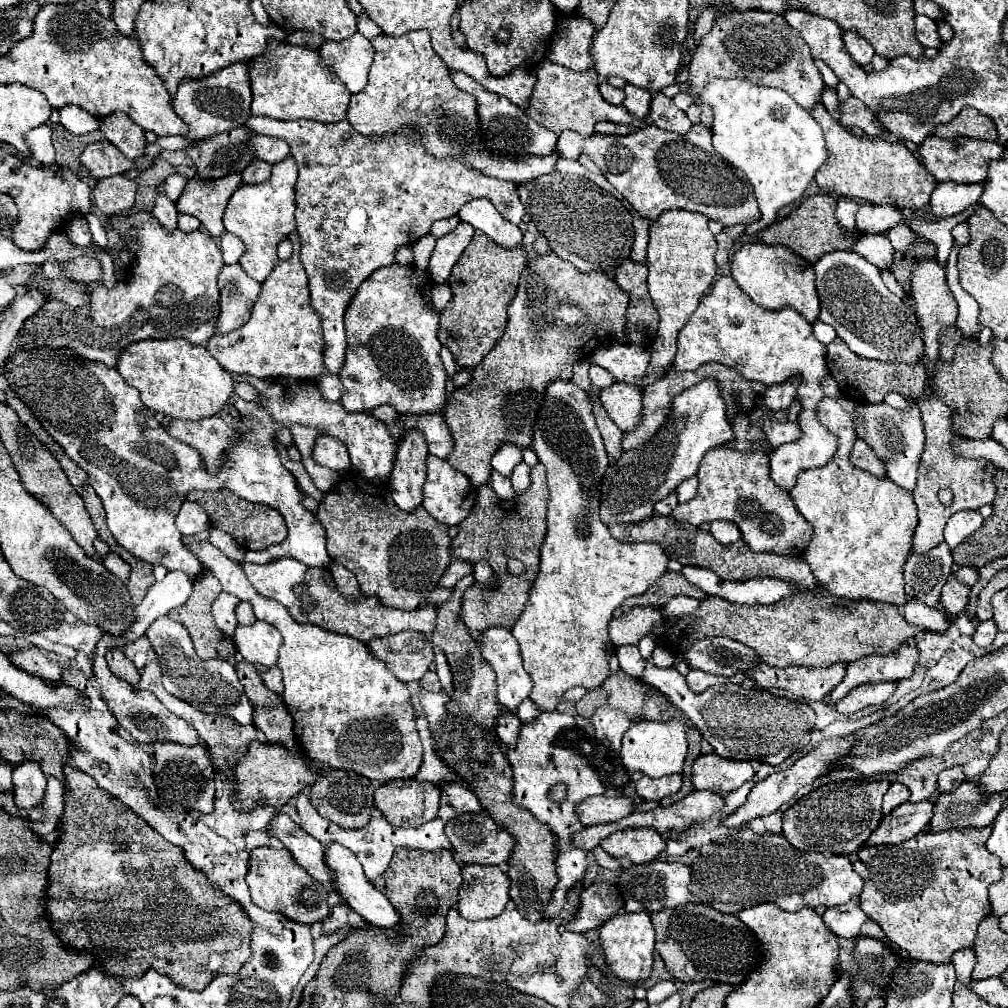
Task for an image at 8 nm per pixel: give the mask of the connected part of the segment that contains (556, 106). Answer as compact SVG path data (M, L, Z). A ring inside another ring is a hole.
M547 60L541 64L541 68L537 72L537 84L529 98L529 108L525 112L535 122L553 130L555 134L561 134L563 130L573 130L583 136L589 136L589 134L593 134L593 126L601 120L615 122L615 124L627 124L633 128L647 126L647 120L627 114L625 106L613 106L603 100L603 96L599 94L599 76L595 70L573 72L565 66L559 66L559 64L547 62Z

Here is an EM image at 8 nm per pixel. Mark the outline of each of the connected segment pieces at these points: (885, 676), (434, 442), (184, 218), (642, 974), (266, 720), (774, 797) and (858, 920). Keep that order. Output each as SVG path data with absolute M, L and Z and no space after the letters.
M903 644L897 652L887 656L867 656L861 660L855 660L847 664L847 674L841 680L841 684L835 686L835 690L829 694L829 702L839 702L853 690L855 686L869 684L869 682L883 682L883 680L903 680L913 674L915 662L919 658L919 650L915 646Z
M423 414L423 416L401 416L403 430L417 428L423 432L429 454L437 458L447 458L453 448L453 438L447 430L447 424L441 414Z
M179 214L177 220L179 220L179 228L183 232L193 232L193 230L199 230L199 226L201 226L201 222L195 216L189 216L189 214Z
M647 912L635 914L615 914L599 928L599 940L605 954L607 968L625 982L639 982L651 976L653 950L655 950L655 930Z
M245 660L237 664L237 676L255 708L255 726L267 736L267 742L285 744L289 750L295 752L297 742L293 734L293 720L287 712L283 698L271 692L263 684L255 666Z
M851 736L825 740L825 742L821 742L815 750L811 750L809 754L805 754L803 758L799 758L791 768L781 770L781 772L775 772L775 774L767 776L765 780L757 782L757 784L751 788L751 792L749 792L745 804L741 804L733 814L725 816L725 818L721 820L721 826L727 826L727 828L739 828L739 826L747 824L747 822L753 820L753 818L763 818L763 816L769 816L769 814L777 812L783 804L787 804L787 802L795 796L795 792L797 792L801 786L807 786L807 784L811 784L815 778L827 774L827 772L831 770L831 766L833 766L841 756L847 754L847 750L849 750L849 742L851 742L849 738L851 738Z
M849 900L843 906L835 906L835 908L827 908L823 914L823 922L825 926L837 934L839 938L855 938L861 934L861 926L867 922L869 918L865 916L865 912L859 906L859 900Z

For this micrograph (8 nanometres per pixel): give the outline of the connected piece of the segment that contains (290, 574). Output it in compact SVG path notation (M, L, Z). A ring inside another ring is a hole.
M279 558L269 564L243 564L243 572L253 588L265 596L273 598L287 608L295 622L311 622L329 632L339 632L361 642L369 642L371 638L381 638L389 634L397 634L403 630L417 630L423 634L433 632L437 608L435 606L421 606L413 612L383 606L377 596L361 596L357 602L349 602L335 586L333 576L327 568L309 568L293 558Z

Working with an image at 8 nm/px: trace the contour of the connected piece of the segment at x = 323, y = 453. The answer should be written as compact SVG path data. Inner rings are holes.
M319 436L313 446L313 460L325 468L331 468L335 472L343 472L351 468L351 460L347 454L347 448L341 440L333 436Z

